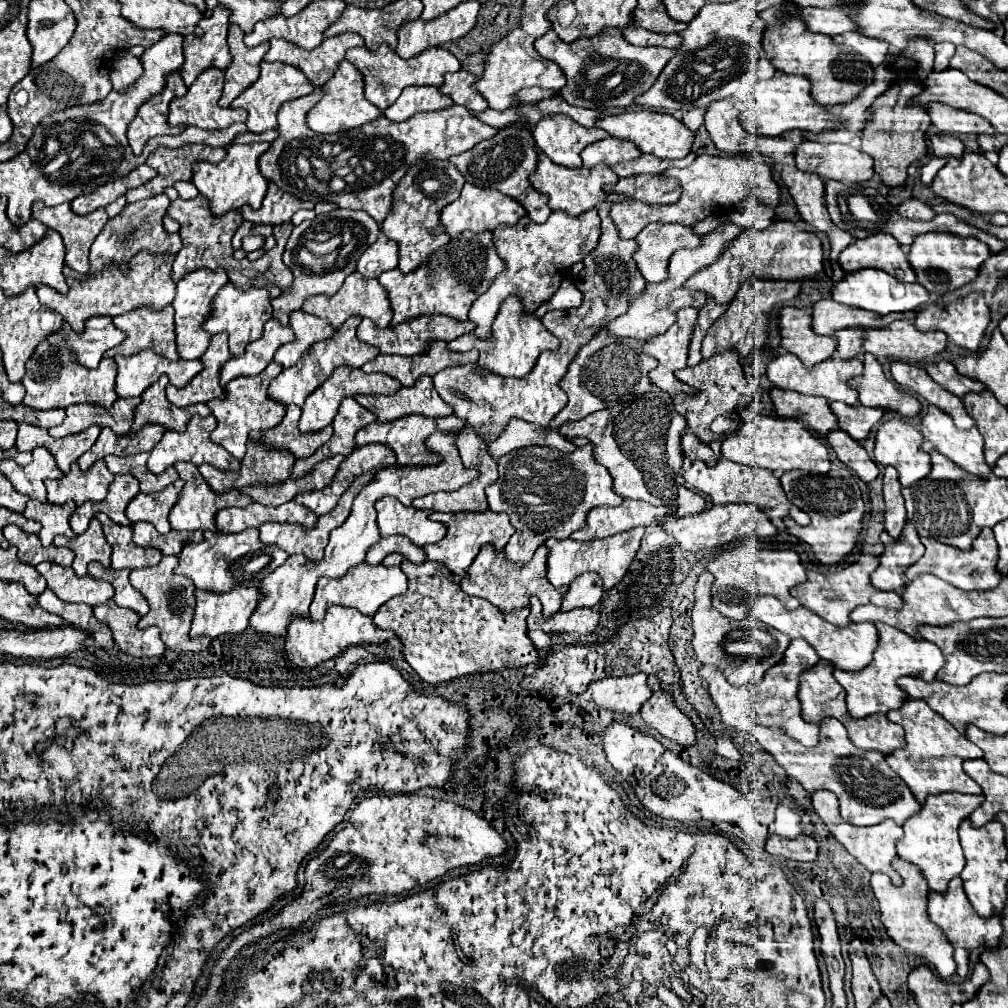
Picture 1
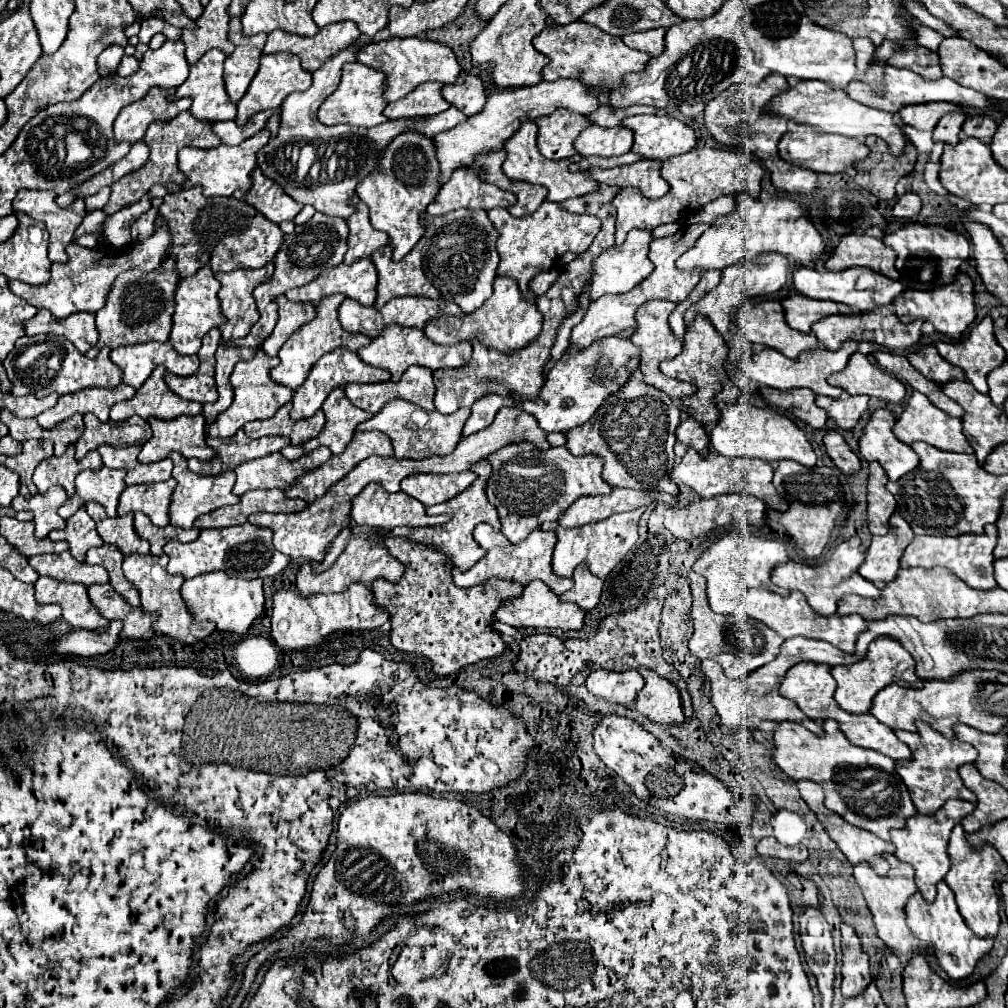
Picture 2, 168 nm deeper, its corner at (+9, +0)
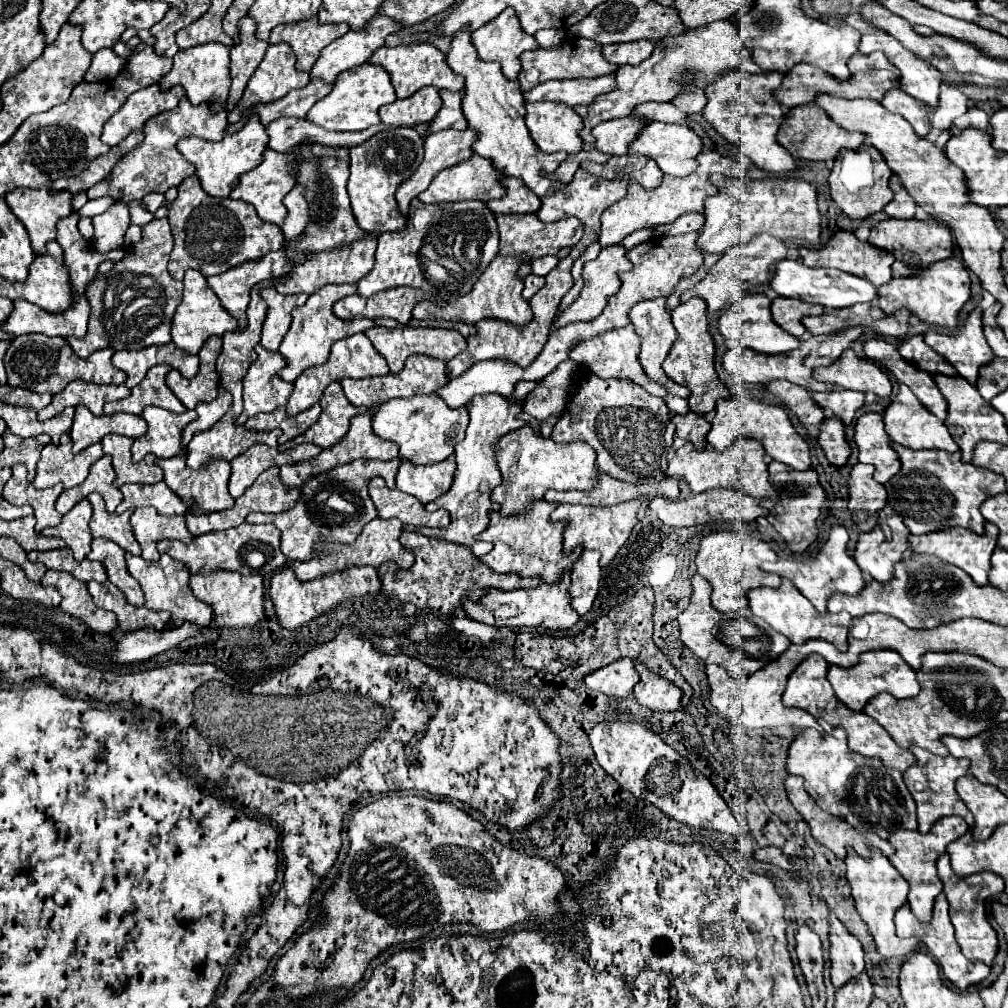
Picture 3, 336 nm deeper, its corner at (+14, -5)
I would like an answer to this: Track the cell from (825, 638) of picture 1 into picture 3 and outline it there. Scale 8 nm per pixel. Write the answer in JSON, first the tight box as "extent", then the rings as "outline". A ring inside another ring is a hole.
{"extent":[749,578,851,652],"outline":[[[783,578],[779,588],[763,586],[763,588],[749,590],[749,602],[751,602],[751,610],[755,616],[761,616],[763,620],[767,620],[773,630],[787,636],[793,644],[803,644],[807,640],[821,638],[821,640],[827,640],[833,646],[837,646],[837,650],[841,650],[841,652],[847,650],[847,634],[849,634],[849,626],[851,626],[851,614],[849,612],[819,614],[811,606],[811,602],[805,596],[801,596],[801,592],[787,578]]]}

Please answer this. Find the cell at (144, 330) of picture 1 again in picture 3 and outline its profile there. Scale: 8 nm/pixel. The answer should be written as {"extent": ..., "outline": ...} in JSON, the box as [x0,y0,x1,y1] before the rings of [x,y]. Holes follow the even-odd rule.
{"extent":[67,218,183,358],"outline":[[[155,218],[143,226],[143,238],[127,250],[123,260],[119,260],[109,272],[95,276],[95,280],[87,284],[85,294],[91,304],[89,330],[83,338],[67,338],[77,356],[87,358],[93,350],[101,348],[141,350],[153,344],[171,342],[171,318],[183,296],[183,282],[177,282],[167,272],[171,248],[173,242],[167,218]],[[137,292],[139,316],[125,316],[127,308],[137,298]]]}

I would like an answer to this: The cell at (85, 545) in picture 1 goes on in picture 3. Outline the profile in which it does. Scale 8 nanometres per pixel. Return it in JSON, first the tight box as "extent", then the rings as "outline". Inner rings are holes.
{"extent":[41,498,93,560],"outline":[[[83,498],[81,502],[77,502],[69,514],[63,516],[63,520],[53,526],[53,528],[45,528],[41,534],[43,536],[59,536],[67,542],[67,546],[73,550],[73,556],[77,560],[83,560],[89,550],[91,550],[91,532],[89,532],[89,520],[91,520],[93,508],[89,504],[87,498]]]}

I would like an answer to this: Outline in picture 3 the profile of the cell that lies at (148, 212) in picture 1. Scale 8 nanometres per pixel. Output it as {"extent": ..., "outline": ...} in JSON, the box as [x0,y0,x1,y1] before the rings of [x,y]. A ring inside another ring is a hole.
{"extent":[79,196,113,218],"outline":[[[103,196],[103,198],[97,198],[97,200],[89,200],[89,202],[79,210],[79,214],[93,218],[93,216],[105,212],[111,204],[113,204],[113,198],[109,198],[109,196]]]}

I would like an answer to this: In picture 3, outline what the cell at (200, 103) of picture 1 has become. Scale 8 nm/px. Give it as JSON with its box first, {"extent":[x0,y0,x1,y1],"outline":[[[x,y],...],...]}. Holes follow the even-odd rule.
{"extent":[159,42,229,110],"outline":[[[205,42],[199,46],[191,46],[187,50],[179,50],[173,56],[173,68],[159,80],[161,88],[183,86],[187,98],[195,104],[211,102],[213,110],[225,108],[225,98],[229,94],[229,48],[221,42]]]}

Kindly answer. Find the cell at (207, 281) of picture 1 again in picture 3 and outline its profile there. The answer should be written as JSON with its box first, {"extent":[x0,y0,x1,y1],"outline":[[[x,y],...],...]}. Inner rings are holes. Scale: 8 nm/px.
{"extent":[171,270,237,354],"outline":[[[187,270],[183,284],[185,284],[183,302],[175,310],[171,336],[173,336],[173,342],[175,342],[177,348],[187,350],[189,354],[197,354],[207,338],[223,336],[225,332],[235,330],[237,328],[237,320],[233,316],[229,316],[229,312],[221,306],[217,294],[209,288],[205,276],[199,270]]]}

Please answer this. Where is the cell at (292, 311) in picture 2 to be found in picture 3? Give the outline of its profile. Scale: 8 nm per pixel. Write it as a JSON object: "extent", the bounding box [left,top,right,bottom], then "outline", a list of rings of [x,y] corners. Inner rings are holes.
{"extent":[259,286,295,352],"outline":[[[273,286],[263,288],[259,294],[267,302],[267,318],[263,322],[261,344],[267,350],[277,352],[281,340],[285,338],[285,334],[291,326],[291,310],[295,308],[295,296],[293,294],[279,294]]]}

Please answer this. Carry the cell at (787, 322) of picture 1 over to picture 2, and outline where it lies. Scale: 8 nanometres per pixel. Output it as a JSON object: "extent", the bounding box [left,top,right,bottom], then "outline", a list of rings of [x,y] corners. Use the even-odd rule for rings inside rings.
{"extent":[738,301,818,359],"outline":[[[746,301],[738,309],[738,325],[750,343],[772,347],[790,359],[818,347],[814,333],[798,333],[786,325],[784,309],[778,301],[762,301],[758,305]]]}

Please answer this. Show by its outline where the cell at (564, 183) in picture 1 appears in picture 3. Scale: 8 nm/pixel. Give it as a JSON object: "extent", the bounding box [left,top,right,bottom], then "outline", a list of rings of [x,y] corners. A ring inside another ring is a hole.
{"extent":[445,30,567,198],"outline":[[[459,30],[453,34],[451,46],[445,54],[449,68],[465,78],[465,96],[461,100],[463,116],[469,126],[477,132],[477,140],[473,142],[473,152],[485,158],[493,158],[495,166],[501,166],[505,176],[521,178],[539,198],[545,194],[553,194],[559,190],[559,182],[553,182],[551,172],[567,158],[565,152],[545,154],[531,140],[529,130],[525,126],[525,100],[519,90],[517,80],[507,80],[501,74],[499,62],[485,62],[477,58],[475,46],[471,42],[471,30]],[[541,170],[547,170],[549,176],[543,176]]]}

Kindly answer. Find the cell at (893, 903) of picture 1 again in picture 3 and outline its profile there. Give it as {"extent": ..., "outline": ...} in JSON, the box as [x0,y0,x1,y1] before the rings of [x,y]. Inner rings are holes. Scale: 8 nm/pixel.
{"extent":[845,848,917,958],"outline":[[[849,848],[847,858],[845,858],[845,866],[847,866],[847,882],[851,886],[851,896],[855,900],[855,908],[861,914],[861,918],[867,922],[869,932],[875,938],[877,952],[883,958],[911,954],[917,946],[917,940],[915,938],[899,938],[895,934],[895,924],[893,924],[893,914],[907,902],[909,884],[905,882],[905,878],[901,878],[901,874],[893,868],[893,864],[877,848],[871,850],[869,860],[861,858],[855,850]]]}

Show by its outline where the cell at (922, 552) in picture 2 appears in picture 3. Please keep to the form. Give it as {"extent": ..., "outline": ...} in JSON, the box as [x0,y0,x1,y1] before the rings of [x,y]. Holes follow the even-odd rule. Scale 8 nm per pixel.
{"extent":[909,522,999,586],"outline":[[[987,522],[987,530],[981,536],[973,534],[967,528],[955,526],[955,528],[949,528],[949,530],[939,530],[939,532],[931,532],[931,534],[923,534],[923,536],[909,536],[909,544],[911,544],[913,552],[937,554],[939,558],[945,558],[945,562],[955,564],[961,570],[965,570],[979,586],[985,586],[989,582],[987,576],[989,576],[989,570],[991,570],[991,554],[997,546],[997,534],[999,534],[997,526]]]}

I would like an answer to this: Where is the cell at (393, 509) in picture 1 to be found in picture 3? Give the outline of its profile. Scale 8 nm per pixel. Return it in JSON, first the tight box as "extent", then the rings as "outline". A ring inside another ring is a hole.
{"extent":[369,478,449,526],"outline":[[[373,478],[369,482],[369,494],[379,510],[379,518],[397,518],[411,526],[449,526],[447,510],[439,508],[435,512],[427,512],[415,496],[409,496],[397,488],[387,488],[383,478]]]}

